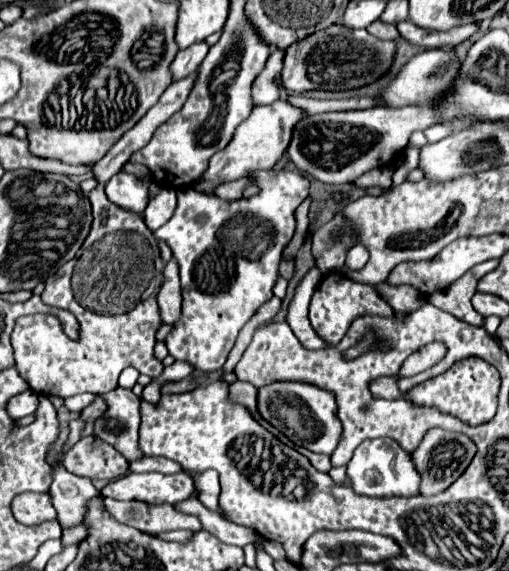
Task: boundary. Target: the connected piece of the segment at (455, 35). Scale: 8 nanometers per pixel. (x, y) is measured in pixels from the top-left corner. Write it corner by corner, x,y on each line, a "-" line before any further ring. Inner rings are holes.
405,20
397,26
401,38
405,38
411,46
419,46
419,48
435,48
435,46
455,46
461,44
463,40
467,40
469,36
473,36
477,32
477,24
475,26
463,26
463,28
453,28
451,32
427,32
415,24
411,24
411,20

